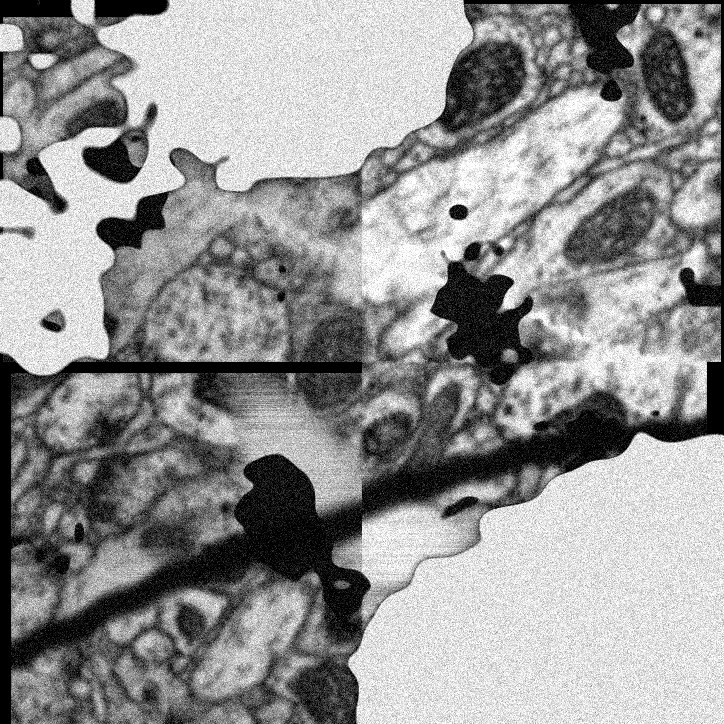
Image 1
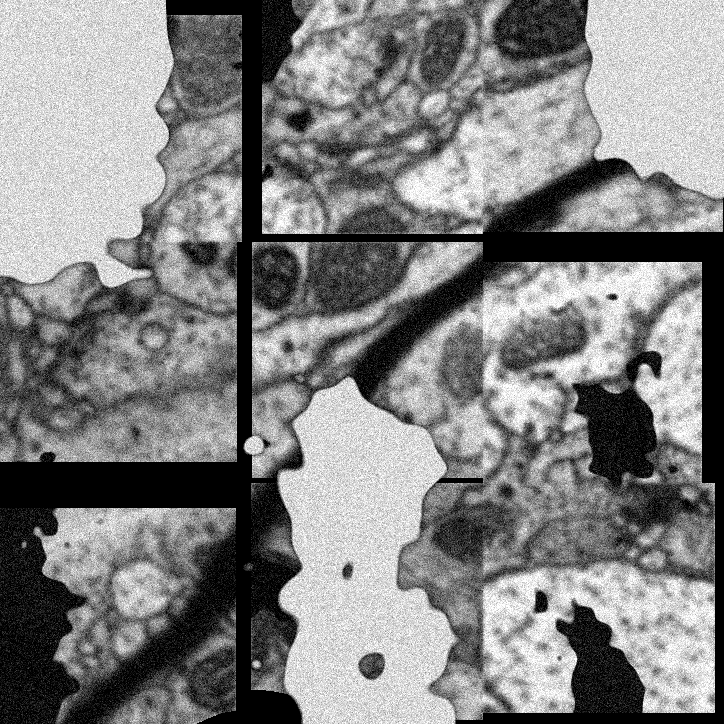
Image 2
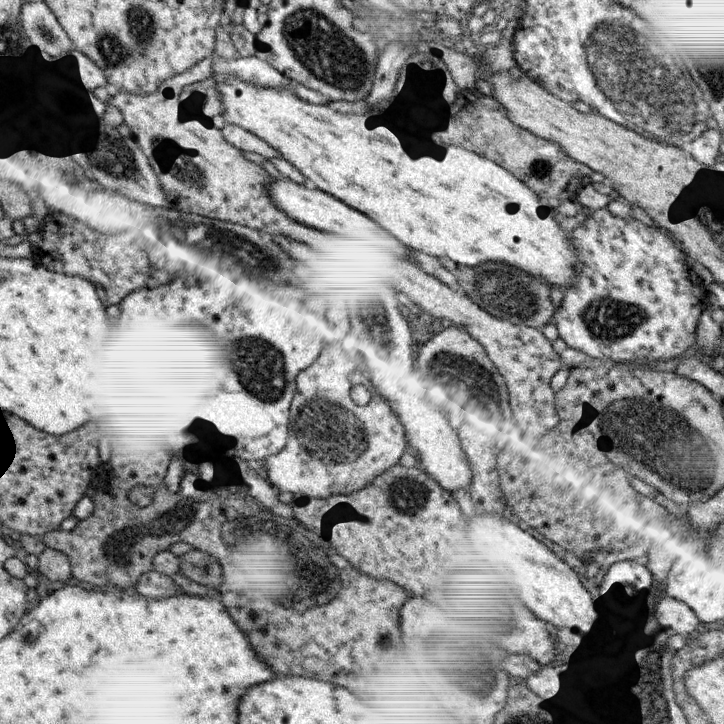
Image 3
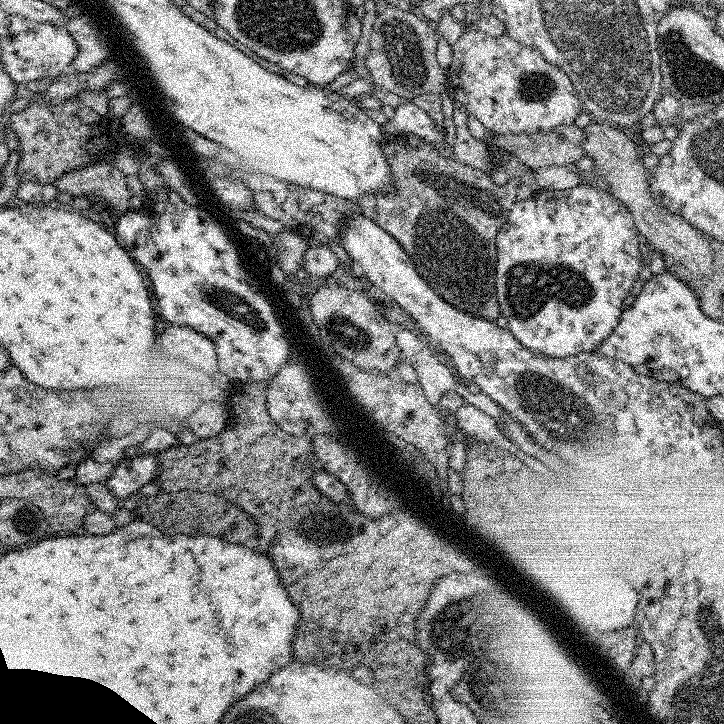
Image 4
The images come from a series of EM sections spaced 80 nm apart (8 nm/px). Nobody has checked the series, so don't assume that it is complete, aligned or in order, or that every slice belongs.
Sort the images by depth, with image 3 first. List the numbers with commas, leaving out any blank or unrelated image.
3, 1, 2, 4

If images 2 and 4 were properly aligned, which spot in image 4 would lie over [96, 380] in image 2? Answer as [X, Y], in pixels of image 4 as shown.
[666, 447]

